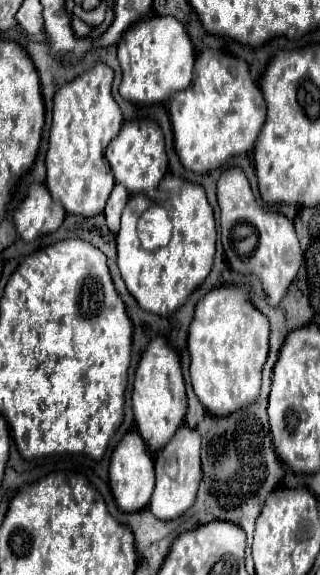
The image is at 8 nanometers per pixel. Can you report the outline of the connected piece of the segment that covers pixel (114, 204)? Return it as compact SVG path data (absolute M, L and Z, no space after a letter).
M117 183L115 189L113 189L113 193L111 193L111 197L109 197L109 201L107 201L107 207L105 207L105 211L103 211L105 221L107 221L107 227L109 227L113 233L119 231L121 213L123 213L123 207L125 207L127 199L129 199L127 189Z

